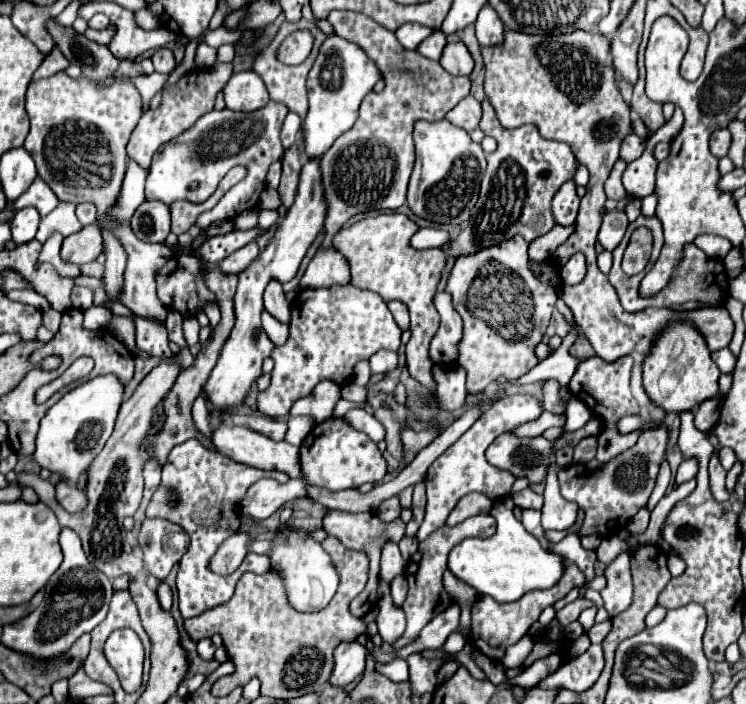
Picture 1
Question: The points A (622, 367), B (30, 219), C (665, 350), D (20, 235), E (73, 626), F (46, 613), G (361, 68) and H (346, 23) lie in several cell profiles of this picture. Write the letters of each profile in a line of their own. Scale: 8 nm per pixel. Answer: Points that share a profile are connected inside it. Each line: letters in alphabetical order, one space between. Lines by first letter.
A
B D
C
E F
G
H

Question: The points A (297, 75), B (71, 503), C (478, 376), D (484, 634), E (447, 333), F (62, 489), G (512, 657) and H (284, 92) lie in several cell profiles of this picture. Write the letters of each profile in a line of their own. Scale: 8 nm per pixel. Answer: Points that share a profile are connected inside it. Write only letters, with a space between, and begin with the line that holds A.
A H
B F
C
D
E
G

